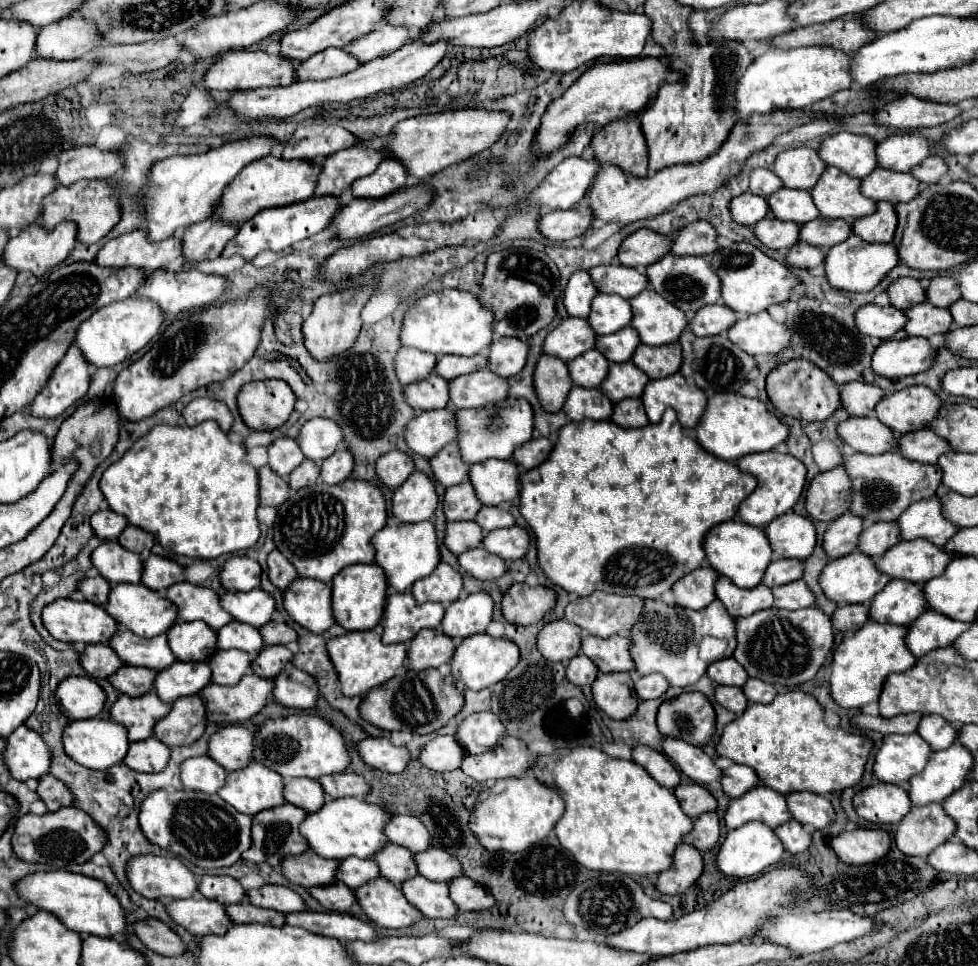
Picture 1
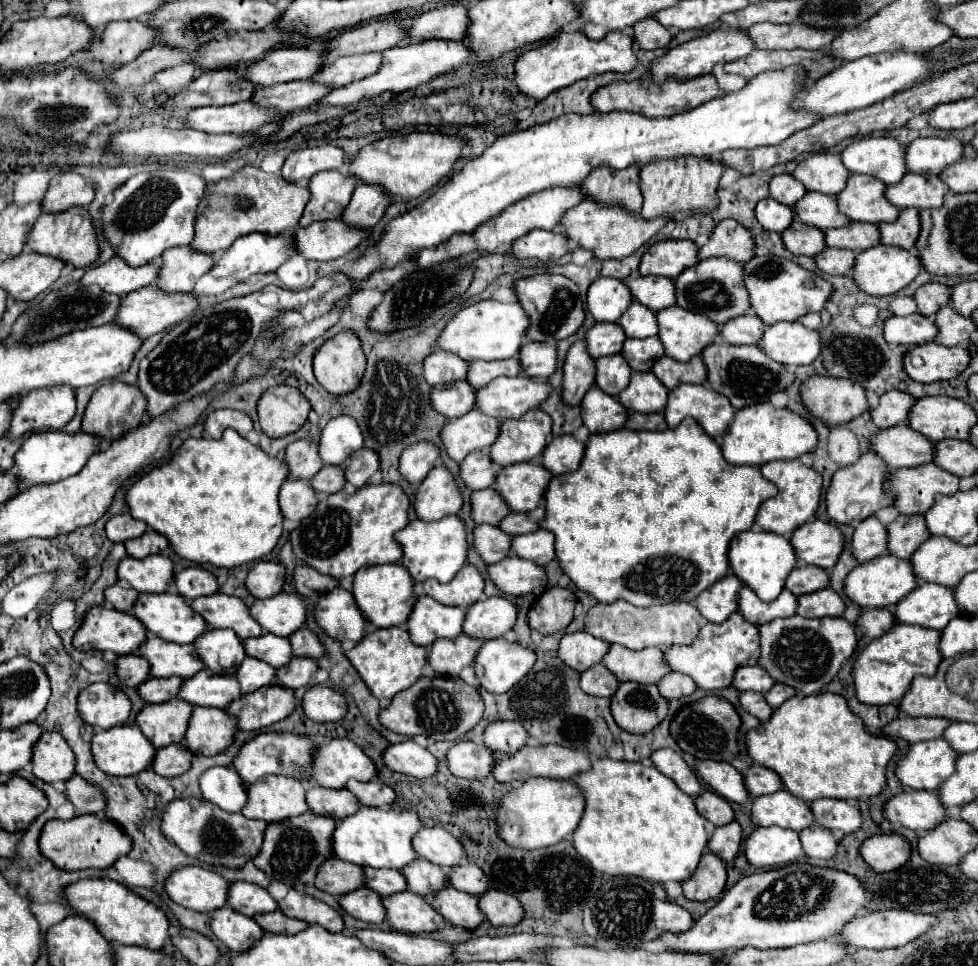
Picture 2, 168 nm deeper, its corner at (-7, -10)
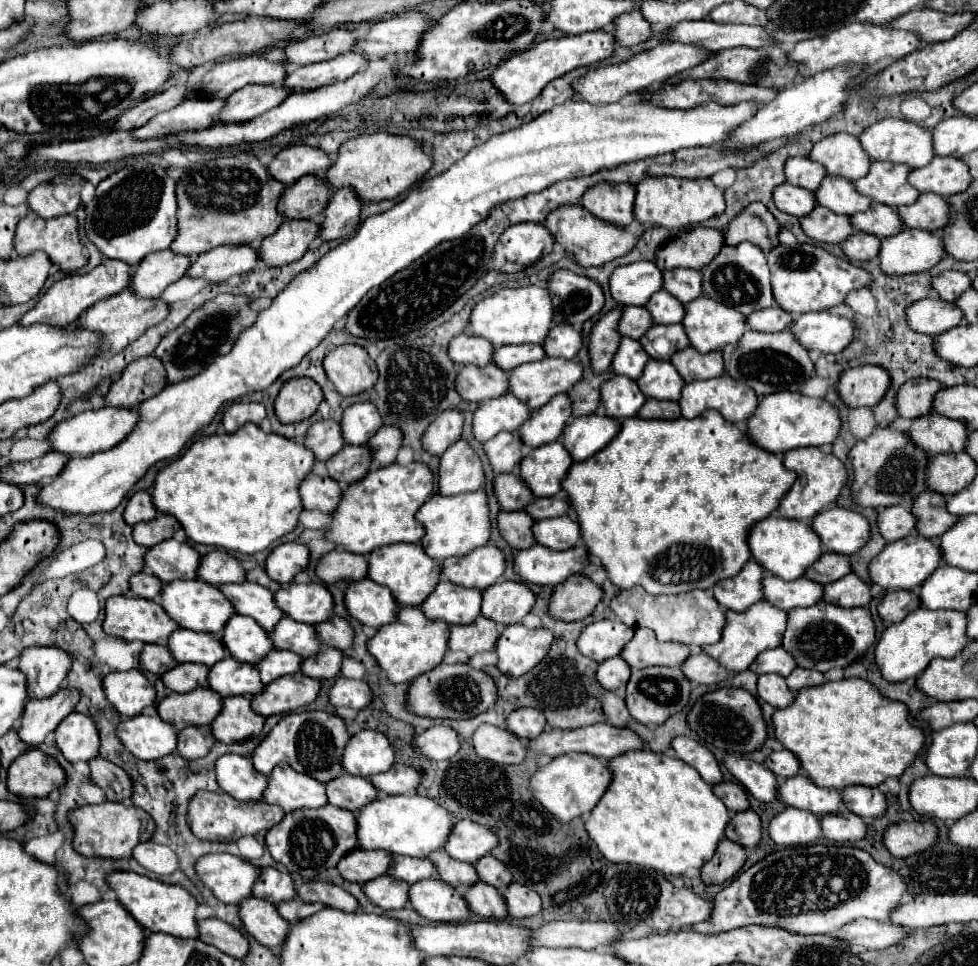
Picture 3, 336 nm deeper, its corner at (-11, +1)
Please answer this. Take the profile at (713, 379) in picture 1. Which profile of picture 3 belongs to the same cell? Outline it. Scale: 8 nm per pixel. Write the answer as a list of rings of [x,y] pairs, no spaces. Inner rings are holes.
[[[746,330],[744,338],[736,346],[726,346],[724,350],[724,372],[738,382],[744,382],[756,390],[756,394],[766,396],[776,392],[776,384],[780,386],[778,390],[800,390],[800,388],[790,388],[798,384],[806,384],[814,376],[814,362],[808,356],[808,350],[796,340],[796,336],[788,330],[784,332],[754,332]]]

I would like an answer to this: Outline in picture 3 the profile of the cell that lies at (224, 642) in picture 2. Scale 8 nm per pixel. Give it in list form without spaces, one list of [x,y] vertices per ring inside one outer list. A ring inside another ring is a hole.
[[[234,614],[228,620],[222,640],[232,656],[248,664],[258,664],[274,648],[270,634],[254,618],[242,614]]]

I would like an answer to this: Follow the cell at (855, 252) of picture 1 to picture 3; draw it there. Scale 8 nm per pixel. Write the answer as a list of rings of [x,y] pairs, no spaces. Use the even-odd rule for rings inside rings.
[[[904,228],[904,232],[884,238],[880,266],[886,274],[912,274],[936,266],[944,256],[944,242],[936,232]]]

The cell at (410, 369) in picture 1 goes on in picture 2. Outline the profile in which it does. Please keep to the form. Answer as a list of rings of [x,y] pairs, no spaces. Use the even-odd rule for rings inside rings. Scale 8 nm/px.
[[[434,351],[430,353],[424,363],[424,379],[428,385],[450,385],[458,379],[464,379],[464,373],[468,369],[468,361],[460,361],[454,353],[444,353],[444,351]]]

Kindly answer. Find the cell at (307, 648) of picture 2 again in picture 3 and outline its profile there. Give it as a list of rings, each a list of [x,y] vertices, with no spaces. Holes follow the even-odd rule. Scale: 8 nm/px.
[[[334,616],[328,622],[316,624],[316,630],[320,634],[320,640],[324,644],[328,644],[330,648],[338,648],[338,650],[344,650],[344,652],[348,652],[352,648],[354,630],[352,630],[348,620],[340,618],[340,616]]]

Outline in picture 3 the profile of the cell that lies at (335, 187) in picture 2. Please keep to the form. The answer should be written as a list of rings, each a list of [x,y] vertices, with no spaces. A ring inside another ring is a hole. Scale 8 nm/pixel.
[[[304,176],[300,178],[300,182],[294,182],[282,192],[278,212],[286,220],[292,218],[314,220],[316,216],[322,214],[324,204],[328,204],[328,198],[330,198],[330,186],[324,186],[322,176]]]

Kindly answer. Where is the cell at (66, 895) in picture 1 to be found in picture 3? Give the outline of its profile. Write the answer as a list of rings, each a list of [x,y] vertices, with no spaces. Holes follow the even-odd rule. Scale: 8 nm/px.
[[[116,872],[112,878],[108,878],[108,884],[118,894],[118,900],[124,904],[124,908],[150,932],[166,932],[176,938],[198,938],[198,900],[184,886],[164,884],[136,872]]]

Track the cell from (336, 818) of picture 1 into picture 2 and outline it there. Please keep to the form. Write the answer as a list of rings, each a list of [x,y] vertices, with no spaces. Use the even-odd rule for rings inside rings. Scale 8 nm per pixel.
[[[360,807],[354,815],[338,821],[332,835],[332,851],[338,859],[362,865],[362,867],[388,867],[402,869],[408,861],[416,859],[412,849],[412,837],[420,829],[418,815],[410,811],[386,811],[376,807]]]

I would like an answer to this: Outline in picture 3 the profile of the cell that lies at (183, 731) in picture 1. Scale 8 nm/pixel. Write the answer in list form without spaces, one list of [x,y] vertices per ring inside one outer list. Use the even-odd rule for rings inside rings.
[[[228,696],[220,716],[210,724],[216,740],[232,744],[252,736],[260,736],[266,718],[256,714],[252,708],[252,696]]]

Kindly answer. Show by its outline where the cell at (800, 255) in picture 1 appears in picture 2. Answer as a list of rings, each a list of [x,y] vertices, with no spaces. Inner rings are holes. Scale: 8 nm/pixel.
[[[828,247],[814,257],[818,271],[826,275],[850,275],[854,259],[856,259],[856,253],[852,251],[828,249]]]

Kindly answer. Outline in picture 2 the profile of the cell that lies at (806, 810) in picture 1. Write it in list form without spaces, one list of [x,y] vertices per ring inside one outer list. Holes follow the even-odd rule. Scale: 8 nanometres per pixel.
[[[816,799],[810,801],[808,807],[812,809],[814,823],[840,833],[852,833],[860,827],[860,813],[858,807],[848,805],[840,799]]]

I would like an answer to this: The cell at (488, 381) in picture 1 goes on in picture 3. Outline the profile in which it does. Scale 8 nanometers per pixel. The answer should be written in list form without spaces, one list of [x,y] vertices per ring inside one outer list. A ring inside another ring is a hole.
[[[566,358],[528,362],[510,372],[510,392],[532,410],[542,408],[552,396],[568,392],[582,378],[582,364]]]

